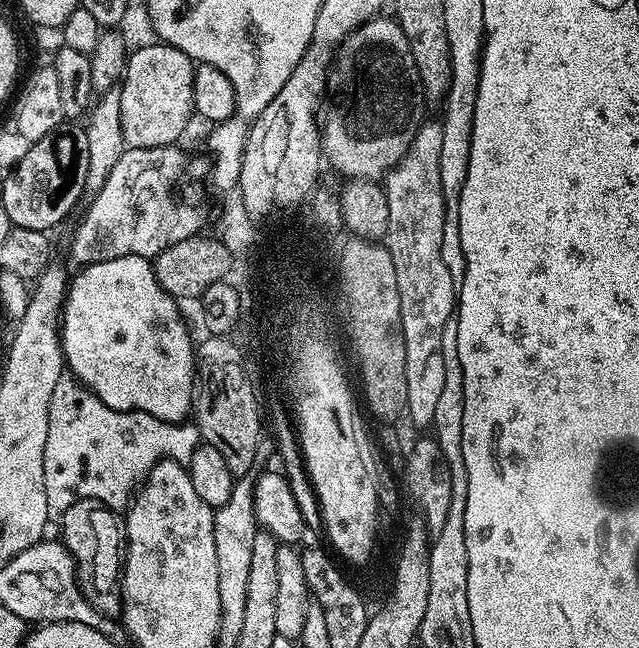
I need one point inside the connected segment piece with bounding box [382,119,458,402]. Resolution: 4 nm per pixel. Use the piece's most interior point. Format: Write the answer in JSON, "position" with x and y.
{"position":[413,187]}

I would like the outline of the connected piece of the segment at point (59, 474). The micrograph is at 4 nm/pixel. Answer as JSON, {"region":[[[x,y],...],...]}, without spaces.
{"region":[[[64,374],[51,395],[49,408],[49,433],[46,437],[45,458],[44,458],[44,485],[46,486],[46,506],[48,507],[49,517],[60,518],[67,513],[70,506],[74,506],[74,502],[79,500],[97,500],[106,505],[107,508],[113,510],[127,509],[138,485],[148,475],[149,470],[156,465],[159,460],[179,460],[187,462],[191,455],[194,454],[197,445],[201,443],[200,431],[192,422],[173,422],[170,420],[159,420],[145,412],[119,412],[110,406],[106,406],[106,402],[102,402],[97,398],[91,390],[84,387],[79,380],[71,375]]]}

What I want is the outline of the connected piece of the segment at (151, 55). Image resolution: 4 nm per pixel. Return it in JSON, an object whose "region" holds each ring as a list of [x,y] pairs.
{"region":[[[163,42],[144,44],[128,57],[124,78],[118,87],[123,96],[122,138],[128,148],[167,148],[177,143],[176,139],[188,128],[188,119],[193,119],[194,70],[196,64],[185,52]]]}

